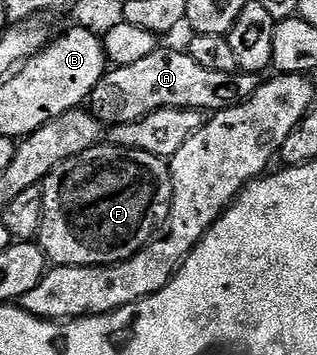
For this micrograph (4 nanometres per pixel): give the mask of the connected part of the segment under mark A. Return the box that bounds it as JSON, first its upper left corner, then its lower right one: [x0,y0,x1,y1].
[89,48,260,126]

